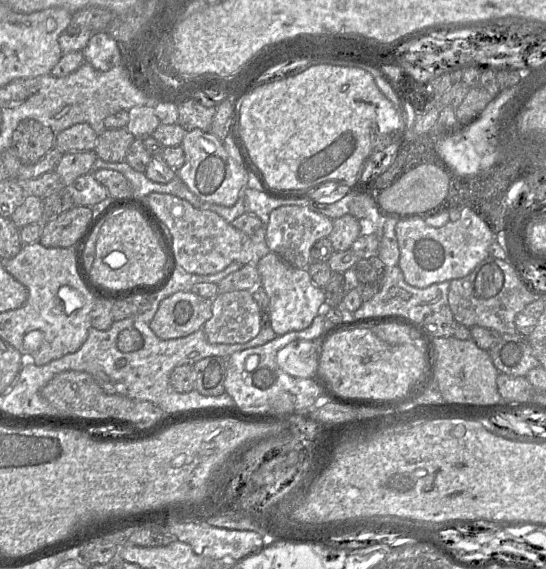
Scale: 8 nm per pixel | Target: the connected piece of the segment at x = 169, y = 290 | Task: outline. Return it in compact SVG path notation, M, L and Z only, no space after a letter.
M232 262L222 271L215 274L199 275L195 273L186 272L180 265L175 269L171 280L168 285L160 292L150 297L151 304L154 301L160 302L166 297L178 292L178 291L191 291L191 288L196 283L216 283L218 284L230 273L240 269L242 267L240 262Z

